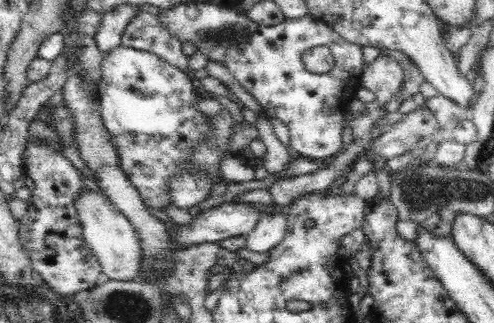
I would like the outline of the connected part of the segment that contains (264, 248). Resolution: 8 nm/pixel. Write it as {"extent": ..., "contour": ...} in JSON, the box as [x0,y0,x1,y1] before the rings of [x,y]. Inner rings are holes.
{"extent":[246,212,287,253],"contour":[[[280,212],[263,213],[254,231],[246,237],[246,245],[254,253],[266,253],[282,241],[287,231],[286,215]]]}

